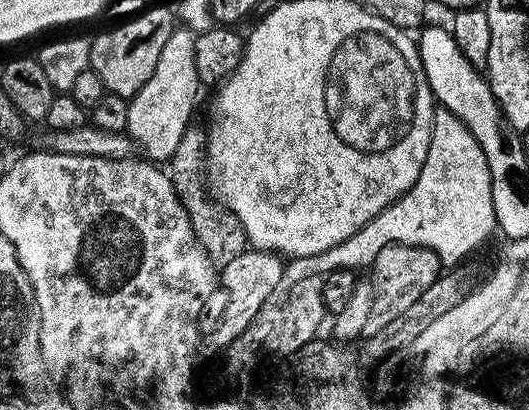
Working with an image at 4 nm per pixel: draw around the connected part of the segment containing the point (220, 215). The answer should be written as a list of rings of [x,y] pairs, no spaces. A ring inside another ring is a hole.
[[[196,126],[185,129],[183,138],[173,155],[171,167],[173,167],[173,172],[171,171],[173,189],[181,199],[181,205],[187,210],[189,221],[193,227],[193,238],[201,245],[201,249],[209,255],[210,260],[218,261],[221,252],[229,252],[230,257],[235,257],[240,252],[246,251],[246,229],[236,211],[232,207],[224,208],[219,201],[205,196],[205,176],[201,171],[207,168],[207,136],[202,129],[201,132]]]

